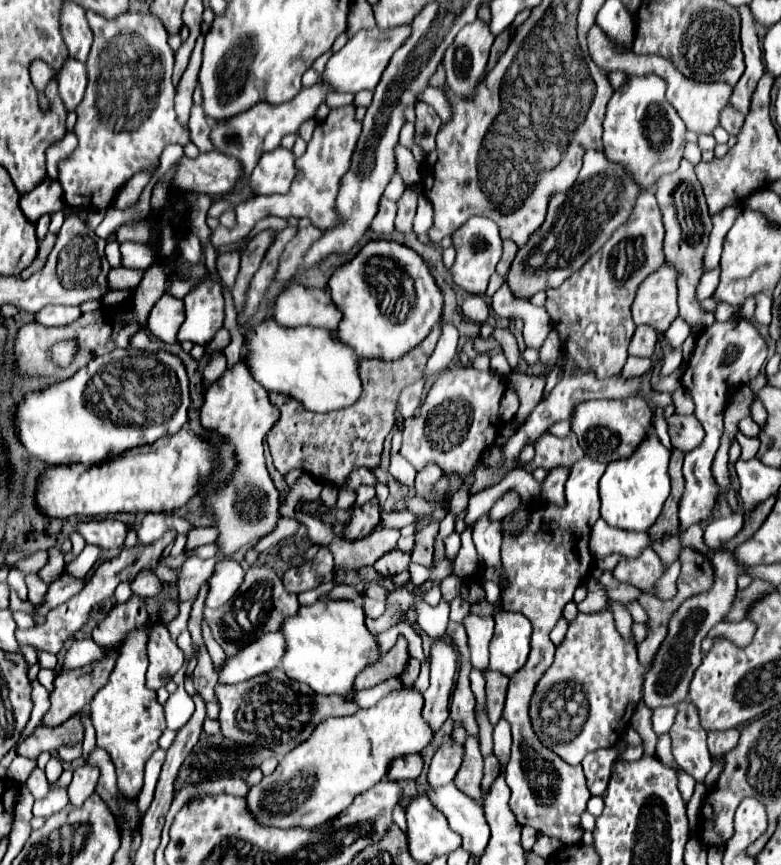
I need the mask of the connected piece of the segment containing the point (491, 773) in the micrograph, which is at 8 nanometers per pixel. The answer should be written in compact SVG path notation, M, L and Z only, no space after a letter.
M488 754L486 758L484 758L484 780L482 780L482 798L486 796L486 792L488 792L488 788L492 786L492 780L498 776L498 772L500 772L500 766L498 766L498 760L496 760L496 756L494 754Z

